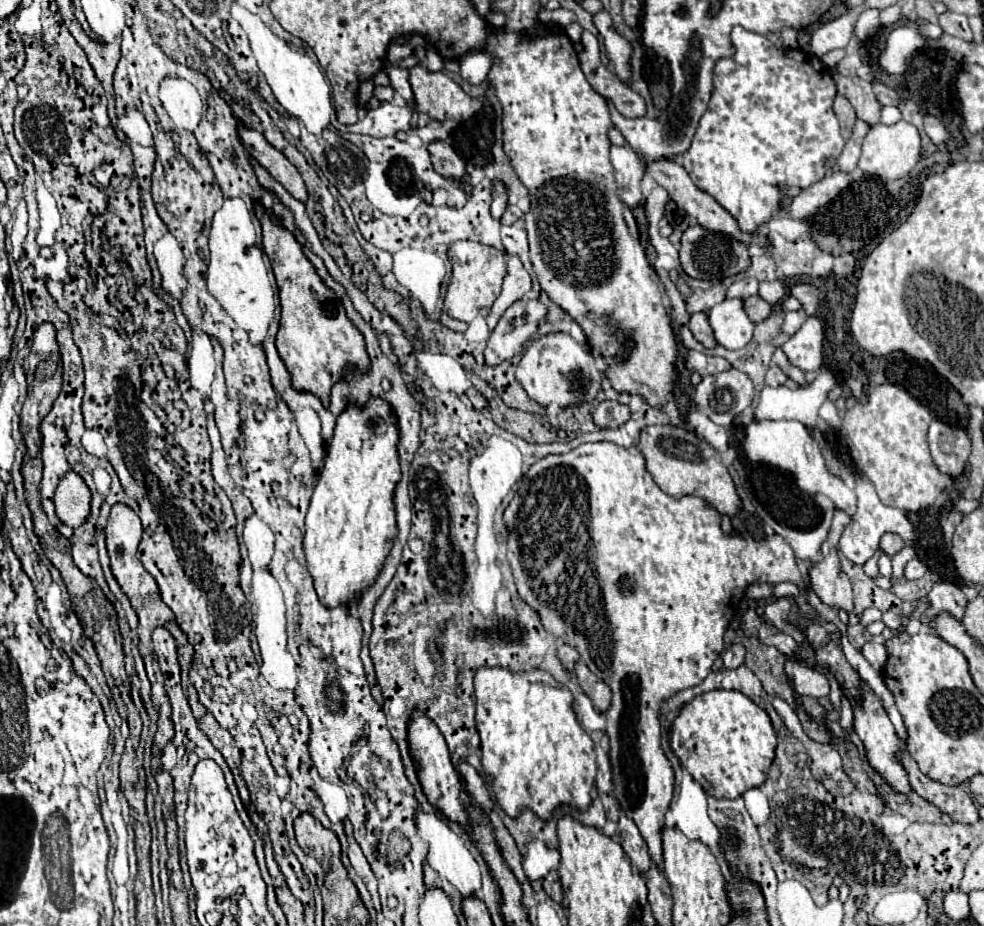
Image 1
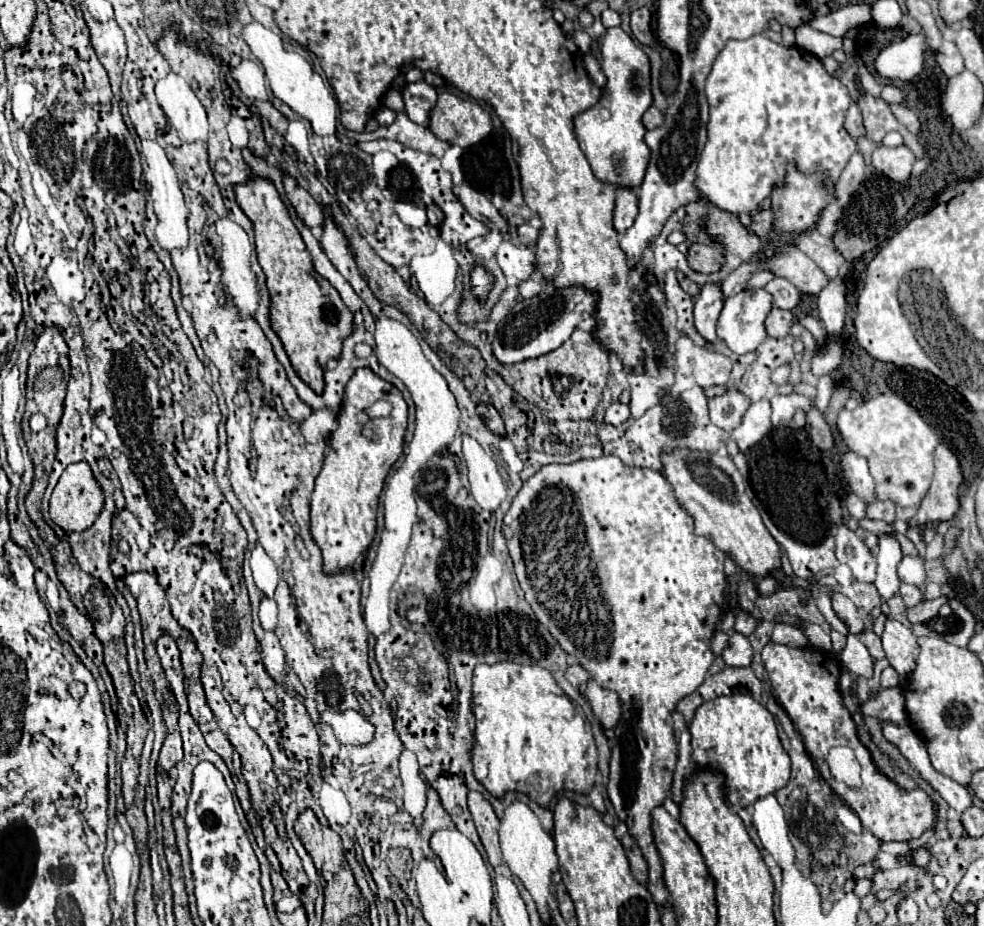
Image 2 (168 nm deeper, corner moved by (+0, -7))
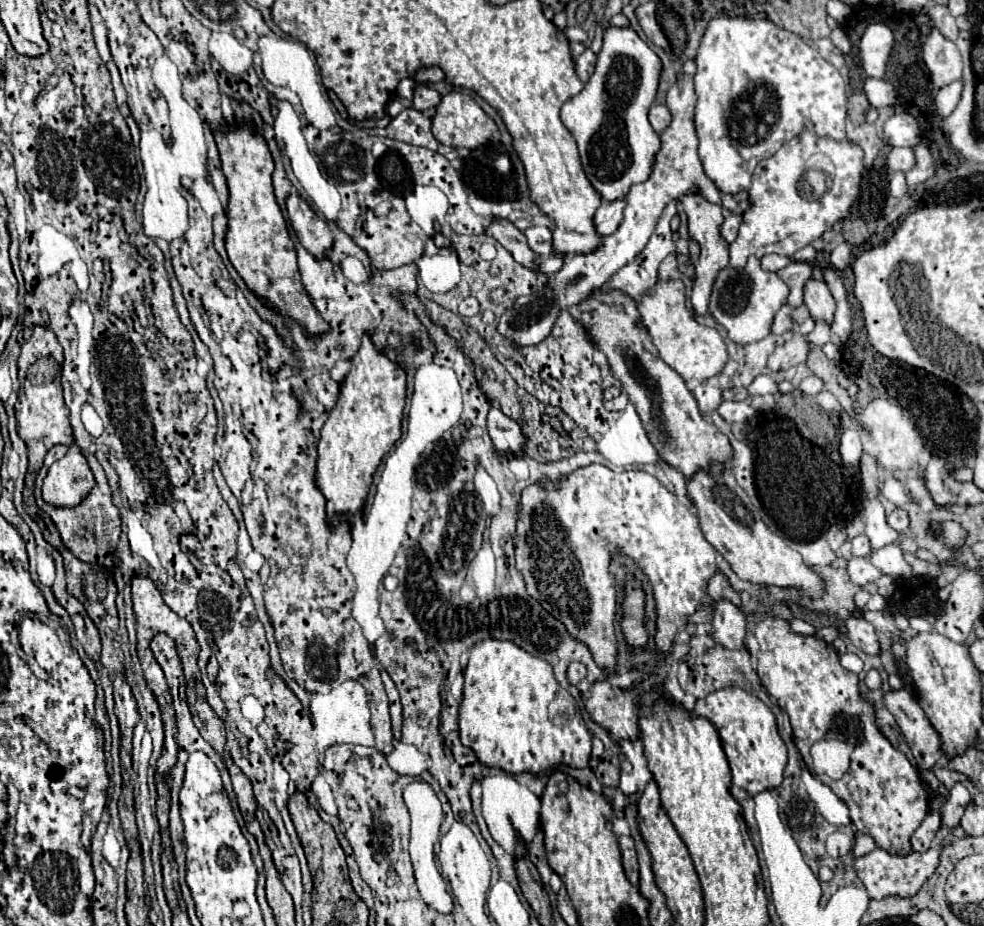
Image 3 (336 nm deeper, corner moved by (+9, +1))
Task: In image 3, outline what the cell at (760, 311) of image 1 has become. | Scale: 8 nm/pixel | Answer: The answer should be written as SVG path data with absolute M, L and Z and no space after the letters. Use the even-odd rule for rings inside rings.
M783 305L783 307L777 311L777 317L775 317L773 325L771 325L771 333L783 335L783 333L787 333L787 331L793 331L795 323L793 323L793 319L791 319L791 313L793 313L793 307L791 307L791 305Z

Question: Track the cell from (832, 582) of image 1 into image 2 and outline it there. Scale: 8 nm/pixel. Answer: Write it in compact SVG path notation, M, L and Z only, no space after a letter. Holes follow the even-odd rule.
M832 593L832 609L836 611L838 619L846 623L850 633L860 633L864 629L864 613L842 593Z

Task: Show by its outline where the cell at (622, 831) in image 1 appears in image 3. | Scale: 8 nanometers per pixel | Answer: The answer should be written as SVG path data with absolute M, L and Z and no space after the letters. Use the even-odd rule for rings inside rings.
M619 837L621 853L623 853L623 867L627 879L637 887L639 885L639 863L637 863L637 851L631 837Z

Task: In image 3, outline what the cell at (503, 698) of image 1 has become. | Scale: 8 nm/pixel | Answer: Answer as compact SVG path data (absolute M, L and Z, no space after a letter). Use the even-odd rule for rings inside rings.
M483 639L479 643L473 645L471 653L469 653L469 661L467 661L467 667L465 667L465 687L463 687L463 701L459 705L459 731L461 731L461 743L465 747L471 747L479 761L489 765L489 767L499 767L511 775L517 775L517 773L523 773L523 771L529 771L529 773L535 773L535 775L541 775L545 771L549 771L551 767L555 765L569 765L569 767L587 767L587 757L591 755L591 731L587 729L587 725L583 723L583 717L579 713L579 707L577 707L577 701L557 683L555 675L553 675L553 669L551 665L545 661L545 659L539 659L531 653L527 653L525 649L517 647L515 643L511 641L499 641L499 639Z

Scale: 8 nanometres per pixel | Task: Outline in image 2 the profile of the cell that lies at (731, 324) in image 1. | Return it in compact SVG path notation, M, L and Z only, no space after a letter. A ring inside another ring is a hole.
M758 289L754 297L746 291L728 297L718 317L718 337L728 345L732 353L744 355L754 351L766 339L764 319L770 309L770 293L764 289Z

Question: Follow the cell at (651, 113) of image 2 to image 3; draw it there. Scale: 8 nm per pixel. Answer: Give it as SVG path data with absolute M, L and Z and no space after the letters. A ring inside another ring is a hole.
M653 105L653 109L649 111L649 121L657 133L663 133L671 123L671 113L665 105Z

